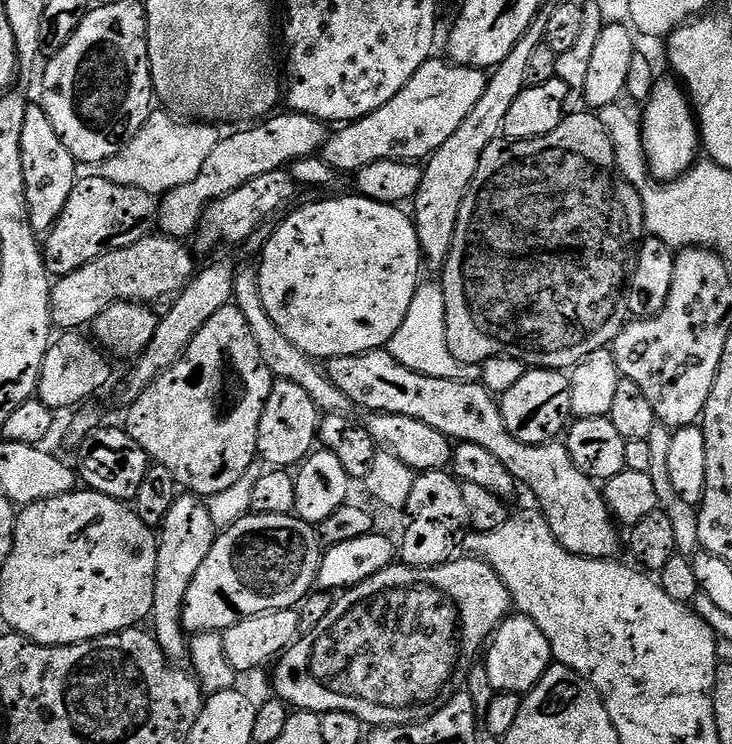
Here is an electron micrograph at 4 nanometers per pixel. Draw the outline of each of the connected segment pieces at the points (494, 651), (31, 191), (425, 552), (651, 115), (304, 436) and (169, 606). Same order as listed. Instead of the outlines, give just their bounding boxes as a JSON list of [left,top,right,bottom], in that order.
[[482,614,553,694],[22,106,78,234],[398,471,470,568],[642,79,702,182],[256,379,322,470],[150,494,218,662]]

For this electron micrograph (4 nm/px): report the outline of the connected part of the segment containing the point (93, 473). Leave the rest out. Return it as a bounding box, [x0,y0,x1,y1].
[78,426,150,502]

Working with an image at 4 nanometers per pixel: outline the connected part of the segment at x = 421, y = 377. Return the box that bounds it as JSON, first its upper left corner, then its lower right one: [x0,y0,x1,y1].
[326,350,622,560]

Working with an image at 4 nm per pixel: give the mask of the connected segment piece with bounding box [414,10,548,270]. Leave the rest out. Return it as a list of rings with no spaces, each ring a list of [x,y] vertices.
[[[547,11],[537,12],[526,34],[518,38],[518,46],[514,46],[514,50],[506,54],[500,65],[491,69],[486,90],[482,90],[482,98],[478,98],[474,110],[466,114],[462,126],[458,126],[458,130],[454,130],[454,134],[450,134],[450,138],[446,138],[446,142],[442,142],[442,146],[438,146],[438,150],[432,153],[423,165],[422,186],[418,188],[414,197],[414,205],[416,204],[414,223],[420,251],[427,267],[428,264],[436,270],[444,267],[450,254],[450,246],[454,242],[454,230],[458,226],[458,214],[462,210],[462,202],[474,182],[474,174],[478,174],[478,162],[482,162],[486,146],[501,139],[510,106],[514,106],[518,94],[522,94],[522,90],[528,87],[526,82],[528,60],[534,55],[537,46],[544,43],[547,21]]]

